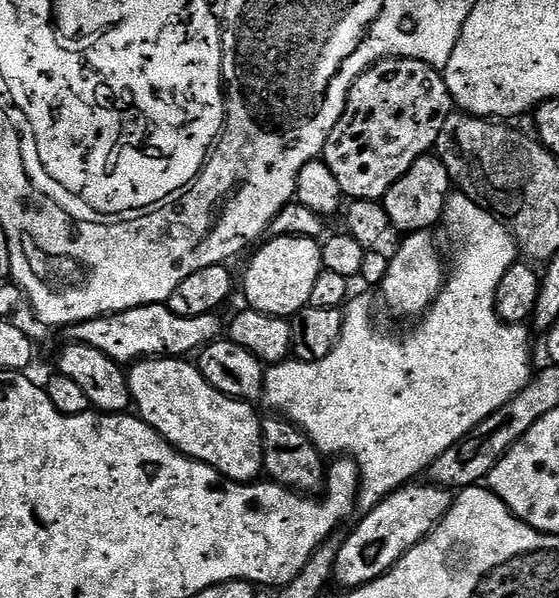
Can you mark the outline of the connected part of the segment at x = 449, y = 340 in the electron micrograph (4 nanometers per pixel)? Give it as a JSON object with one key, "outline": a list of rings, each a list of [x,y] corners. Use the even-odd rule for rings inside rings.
{"outline":[[[454,191],[446,199],[441,224],[446,225],[446,233],[450,236],[451,243],[454,244],[454,270],[451,273],[449,270],[434,304],[426,310],[424,319],[415,324],[419,325],[406,338],[393,337],[390,333],[374,333],[374,317],[370,314],[369,303],[364,298],[354,295],[347,300],[344,306],[340,339],[336,343],[336,347],[332,347],[328,356],[319,361],[284,360],[279,365],[269,366],[262,379],[261,400],[266,401],[270,411],[285,417],[287,421],[291,421],[296,427],[304,430],[319,453],[323,455],[338,453],[334,455],[342,459],[349,459],[358,466],[358,500],[356,505],[362,511],[375,509],[385,497],[389,497],[391,493],[402,488],[403,485],[413,482],[417,478],[414,477],[417,473],[425,474],[429,470],[430,464],[437,457],[444,455],[444,451],[448,451],[448,447],[465,441],[467,435],[476,426],[484,423],[484,419],[488,419],[496,411],[500,411],[500,407],[504,407],[504,403],[512,400],[527,385],[532,376],[532,368],[530,369],[531,330],[525,324],[508,325],[501,321],[498,314],[494,312],[496,287],[500,283],[500,279],[504,279],[504,271],[508,271],[508,267],[516,264],[520,257],[518,244],[514,242],[514,237],[506,228],[505,221],[495,217],[490,210],[478,205],[472,199],[468,199],[468,195]]]}

